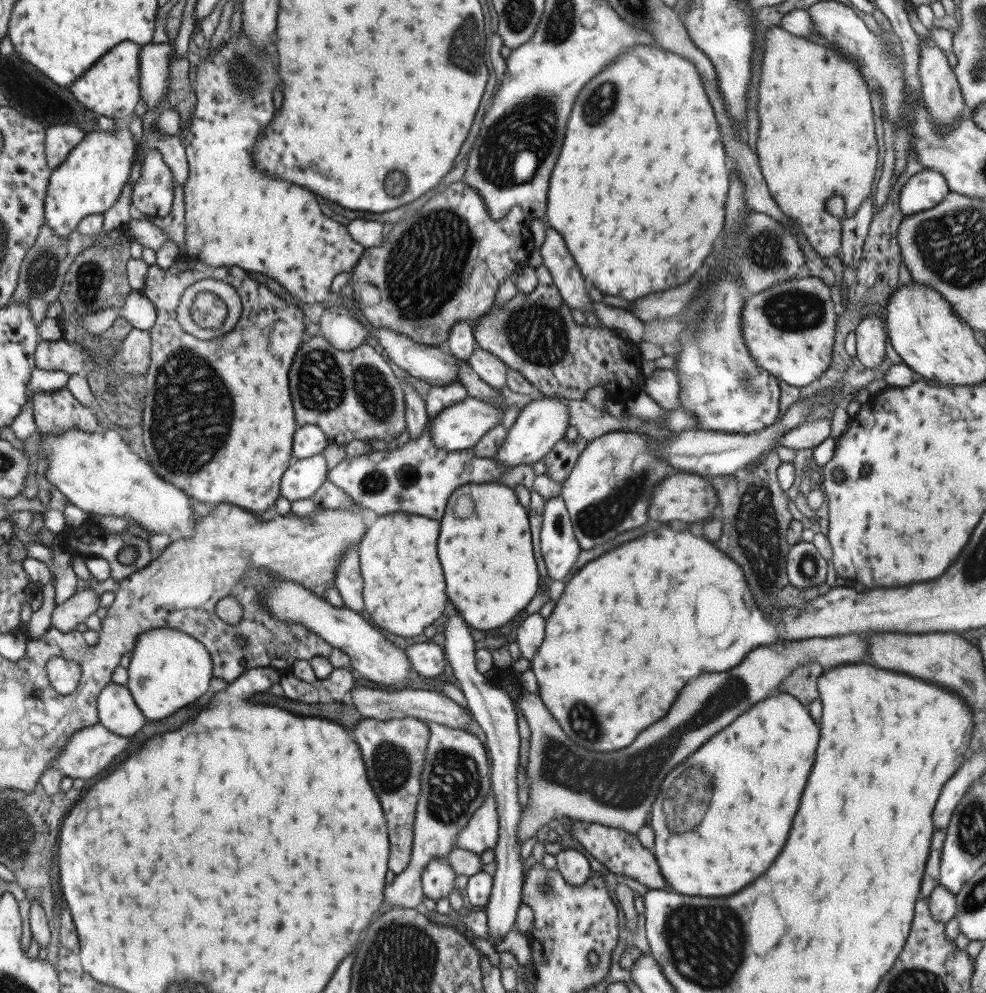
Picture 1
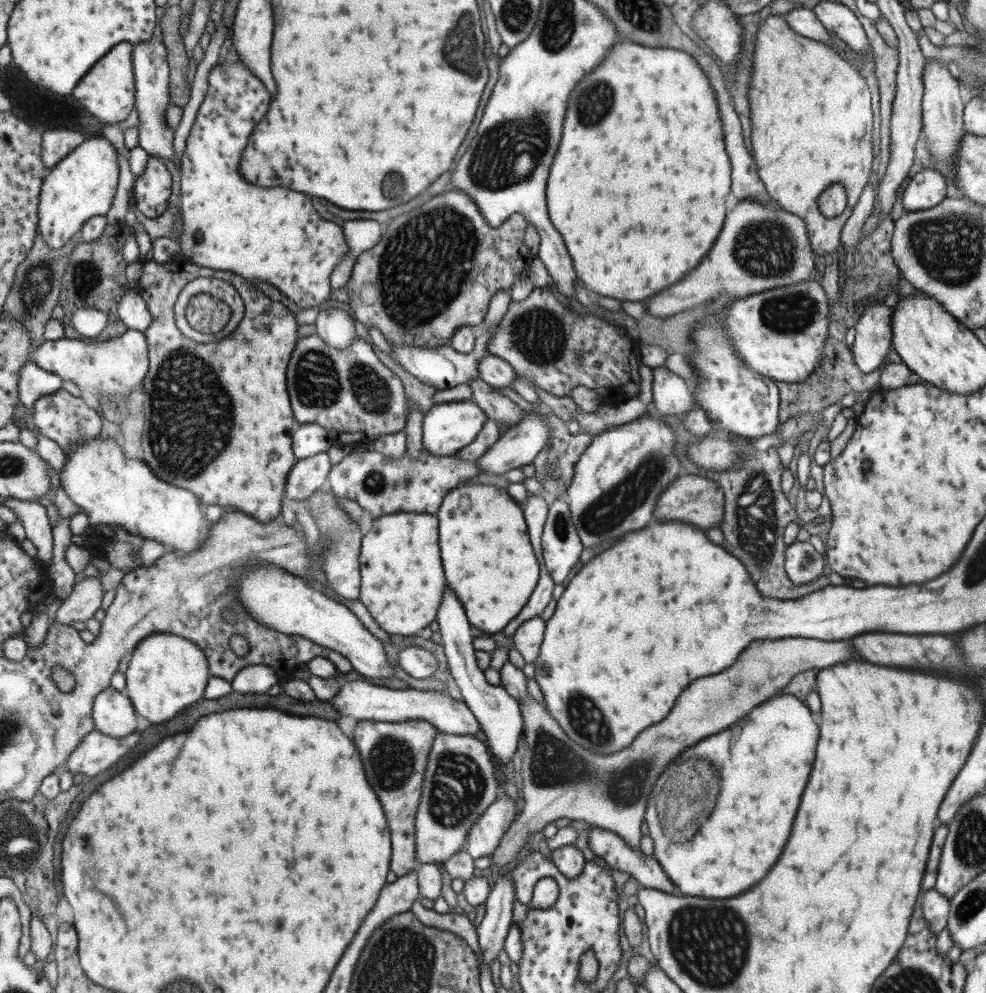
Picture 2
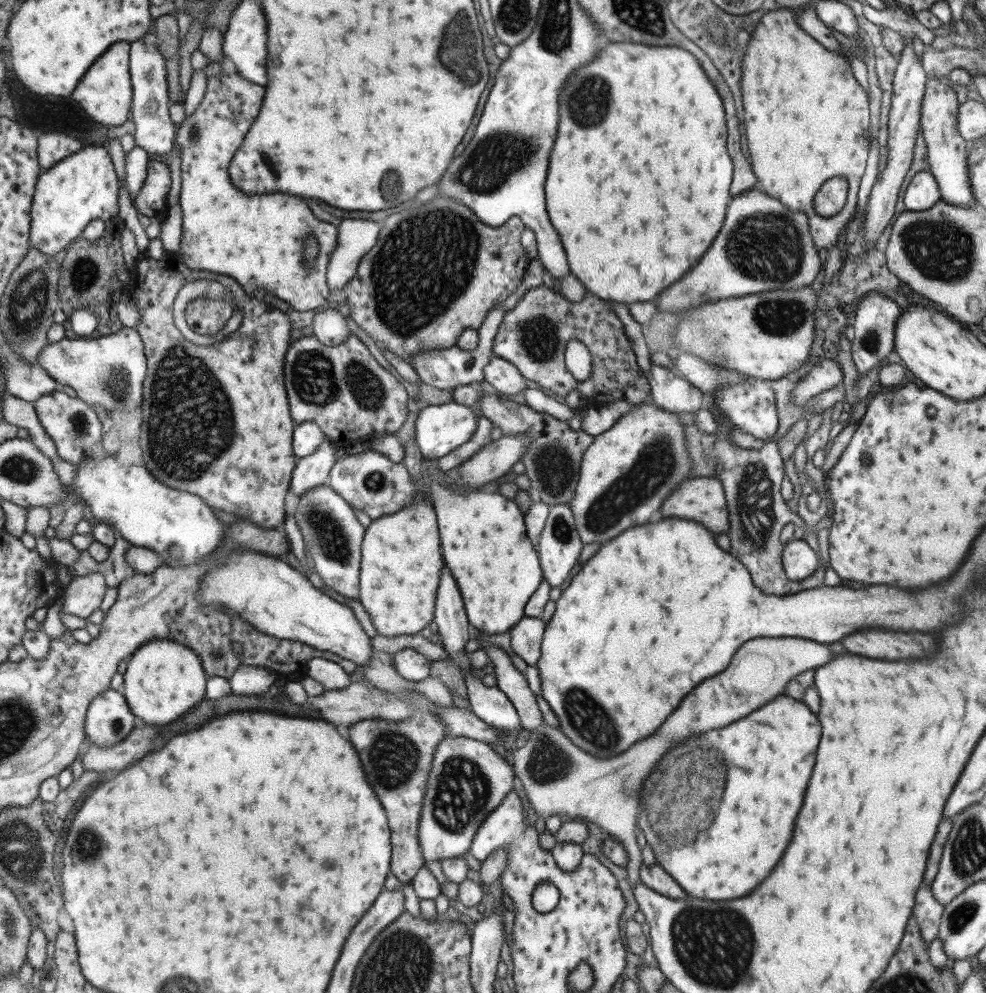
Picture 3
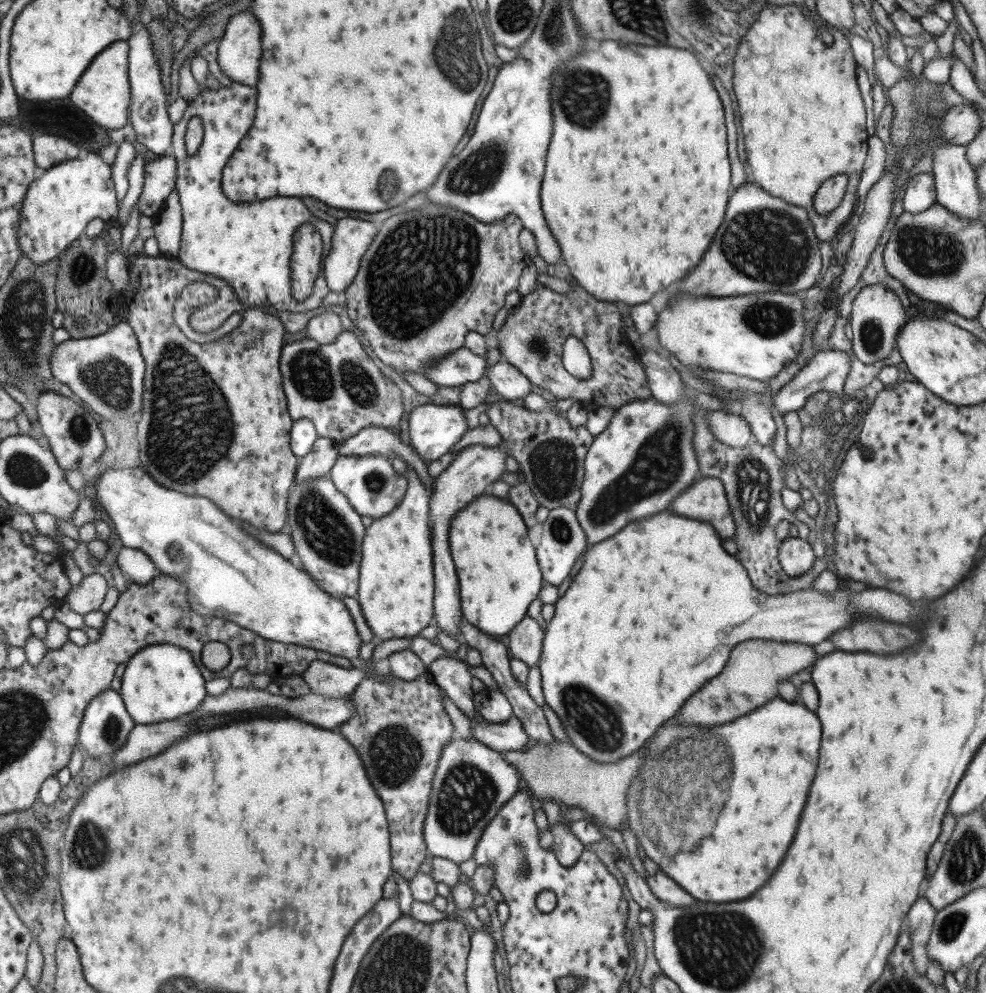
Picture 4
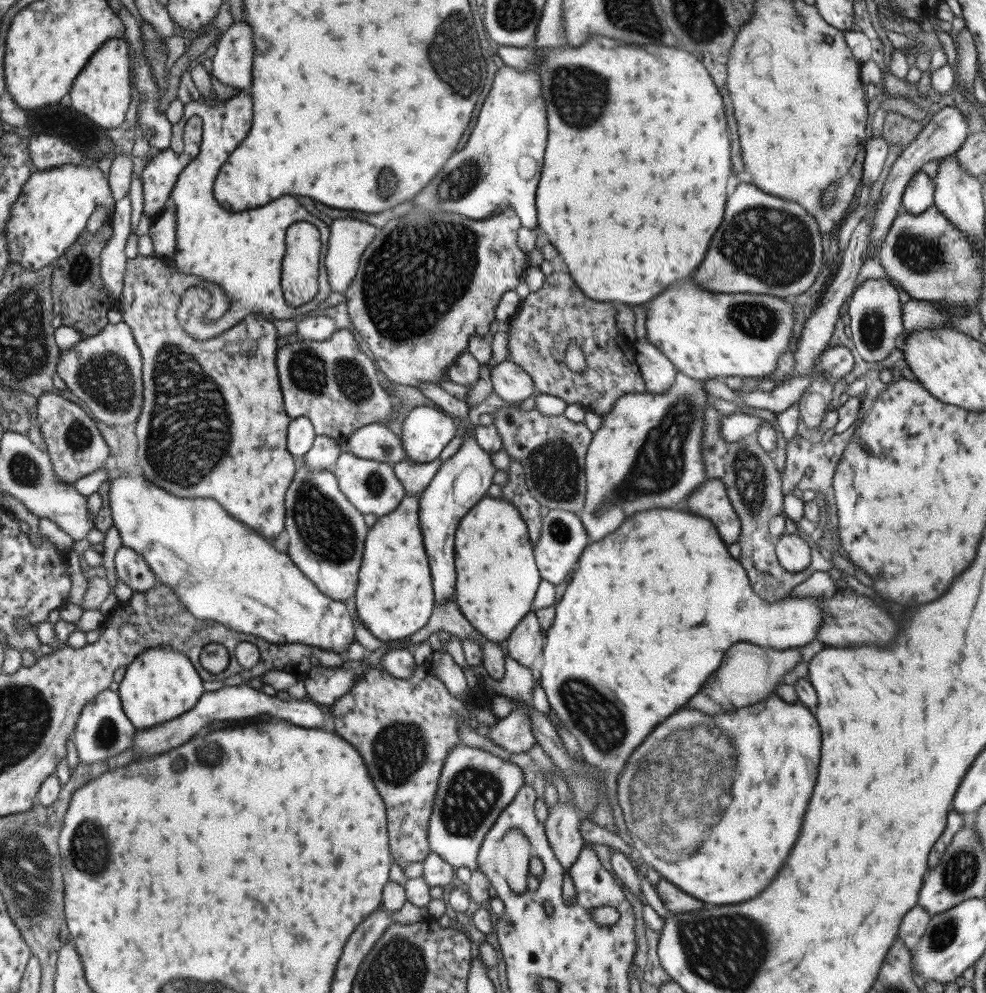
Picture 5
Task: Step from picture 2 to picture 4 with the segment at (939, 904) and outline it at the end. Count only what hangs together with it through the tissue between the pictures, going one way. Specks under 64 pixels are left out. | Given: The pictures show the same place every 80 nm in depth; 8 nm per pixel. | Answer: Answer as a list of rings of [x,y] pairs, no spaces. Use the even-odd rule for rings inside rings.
[[[921,894],[905,916],[904,929],[911,933],[911,954],[913,967],[917,973],[924,974],[927,969],[927,940],[929,940],[935,916],[937,911],[929,905],[929,901],[925,901]]]

